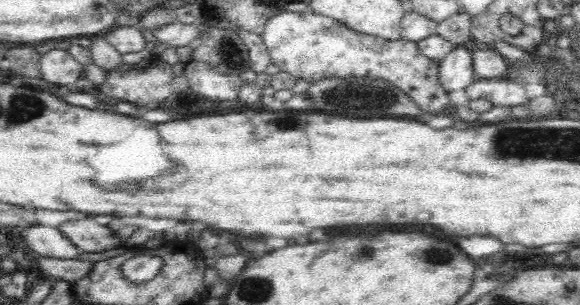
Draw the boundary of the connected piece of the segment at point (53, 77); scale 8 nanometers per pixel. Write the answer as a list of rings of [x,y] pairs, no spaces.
[[[54,48],[42,54],[44,56],[40,59],[41,78],[46,82],[74,86],[76,80],[81,78],[82,66],[68,53],[67,48]]]

